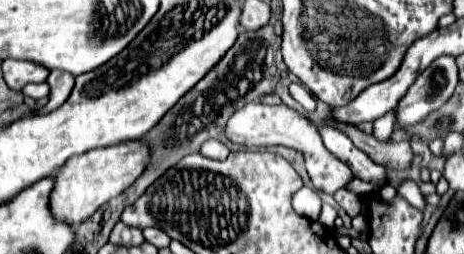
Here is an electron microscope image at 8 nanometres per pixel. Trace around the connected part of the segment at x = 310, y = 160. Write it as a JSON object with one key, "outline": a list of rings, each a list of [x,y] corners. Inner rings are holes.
{"outline":[[[252,103],[244,109],[236,111],[234,117],[226,125],[226,135],[232,143],[260,147],[260,145],[282,145],[298,149],[306,159],[306,169],[312,179],[312,185],[318,191],[324,191],[328,195],[334,195],[338,189],[342,189],[348,181],[352,181],[352,171],[348,165],[344,165],[340,159],[336,159],[320,141],[320,133],[316,129],[316,123],[306,119],[304,115],[296,113],[294,109],[286,105],[264,105],[264,103]]]}

